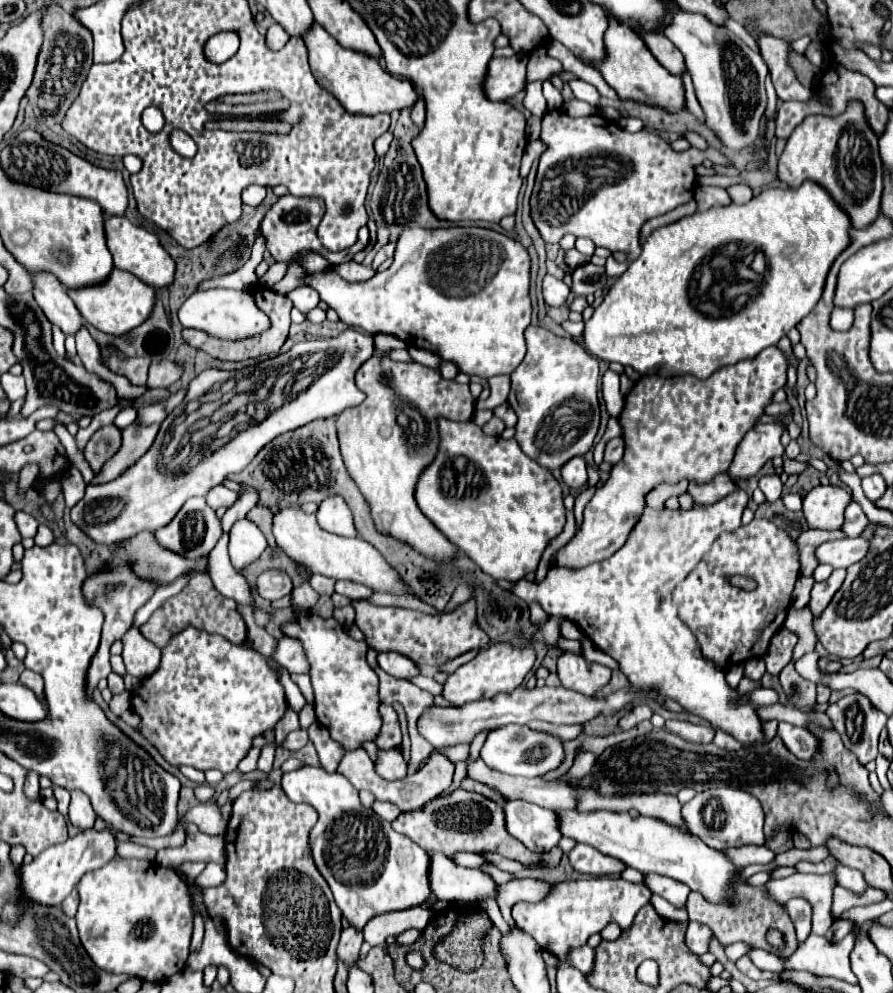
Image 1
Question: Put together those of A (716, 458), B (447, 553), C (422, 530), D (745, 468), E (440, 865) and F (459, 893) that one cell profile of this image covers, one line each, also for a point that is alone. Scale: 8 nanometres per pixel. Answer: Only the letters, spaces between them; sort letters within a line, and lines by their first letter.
A
B C
D
E F

